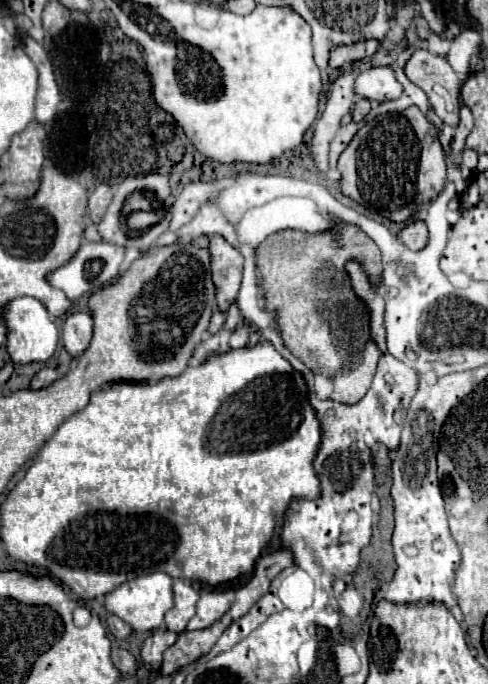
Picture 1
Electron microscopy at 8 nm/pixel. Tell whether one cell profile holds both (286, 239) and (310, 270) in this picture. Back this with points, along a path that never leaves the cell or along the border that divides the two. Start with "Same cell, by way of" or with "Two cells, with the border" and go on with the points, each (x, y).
Same cell, by way of (297, 256)

